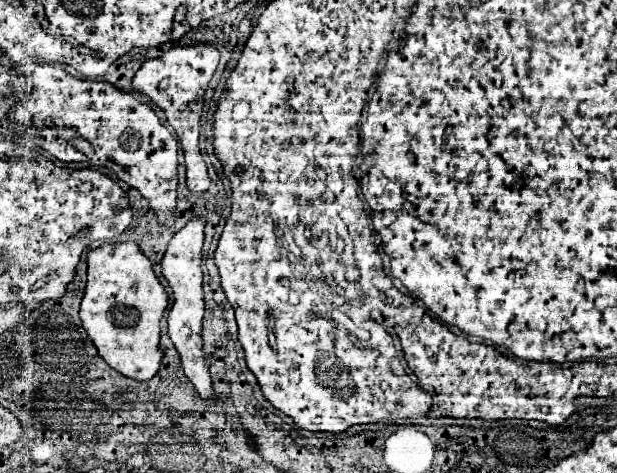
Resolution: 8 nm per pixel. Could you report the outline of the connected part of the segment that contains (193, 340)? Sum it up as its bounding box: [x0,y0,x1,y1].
[161,216,213,398]

